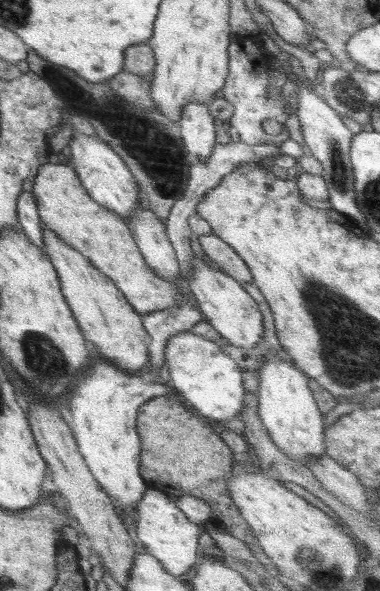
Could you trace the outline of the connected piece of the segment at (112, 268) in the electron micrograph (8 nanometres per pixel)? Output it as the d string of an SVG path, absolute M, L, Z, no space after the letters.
M46 163L40 167L31 193L38 206L42 225L78 249L95 269L107 275L127 297L134 311L144 316L153 311L170 309L179 303L177 295L181 290L178 286L173 281L161 278L144 263L126 219L90 197L72 165Z

